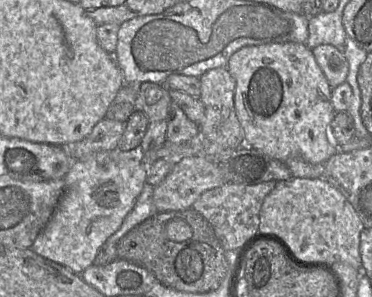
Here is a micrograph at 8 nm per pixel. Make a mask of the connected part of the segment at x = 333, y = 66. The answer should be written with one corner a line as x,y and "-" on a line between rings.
321,44
312,51
332,89
346,81
349,63
342,51
330,44

